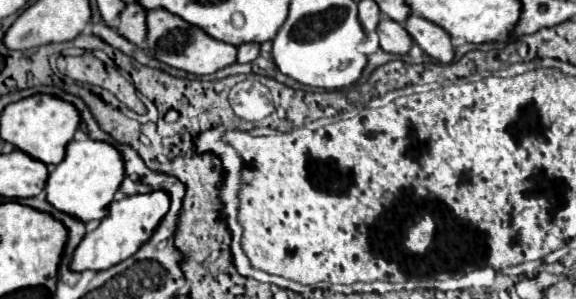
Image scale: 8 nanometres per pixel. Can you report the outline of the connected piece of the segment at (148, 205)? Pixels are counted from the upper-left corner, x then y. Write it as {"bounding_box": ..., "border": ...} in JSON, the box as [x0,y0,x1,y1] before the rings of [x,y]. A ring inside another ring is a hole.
{"bounding_box":[70,191,170,273],"border":[[[164,191],[130,195],[120,201],[112,201],[108,205],[108,215],[100,221],[100,225],[94,231],[86,233],[84,239],[78,243],[78,247],[72,255],[72,261],[70,261],[70,269],[76,273],[88,271],[88,269],[104,271],[104,269],[110,269],[112,265],[128,259],[130,255],[134,255],[140,249],[142,243],[146,243],[150,239],[156,225],[166,215],[168,207],[170,207],[170,197]]]}

